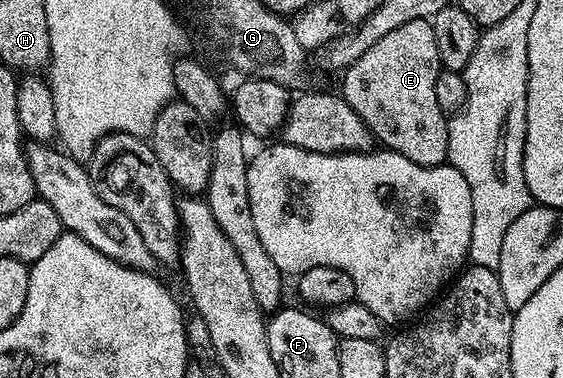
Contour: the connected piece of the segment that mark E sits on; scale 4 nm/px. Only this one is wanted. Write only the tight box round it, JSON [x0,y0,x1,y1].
[340,19,448,167]

